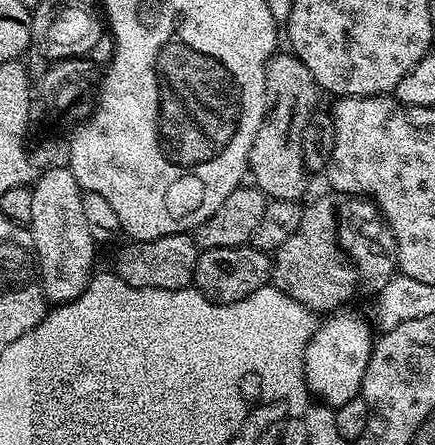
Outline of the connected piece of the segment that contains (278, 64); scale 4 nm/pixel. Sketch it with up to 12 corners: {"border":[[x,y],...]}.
{"border":[[295,54],[265,66],[248,170],[266,199],[305,190],[303,132],[319,87]]}

